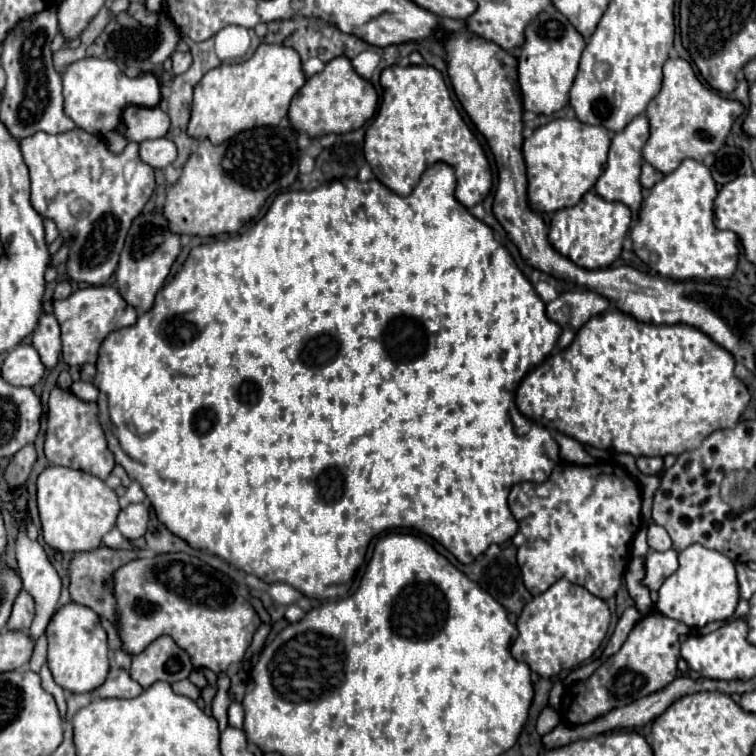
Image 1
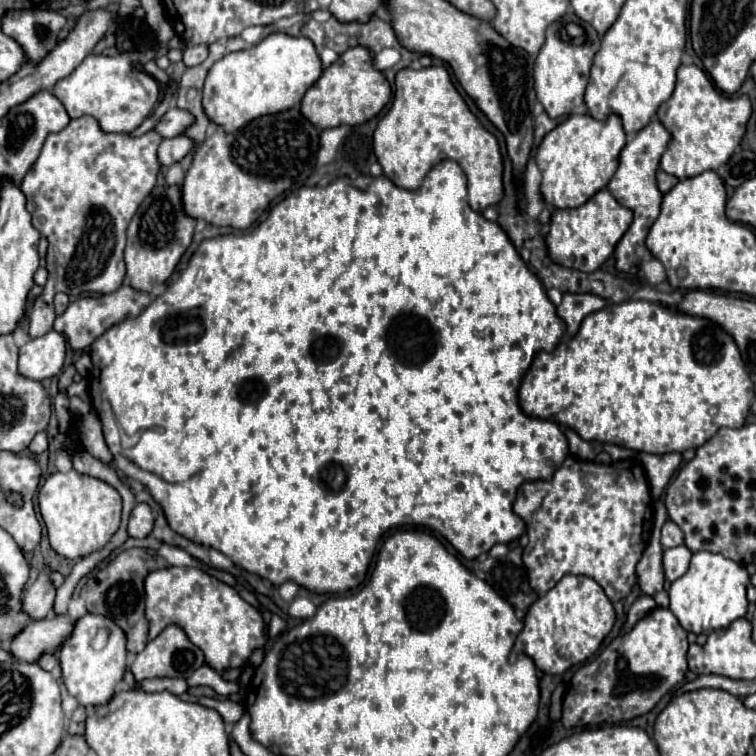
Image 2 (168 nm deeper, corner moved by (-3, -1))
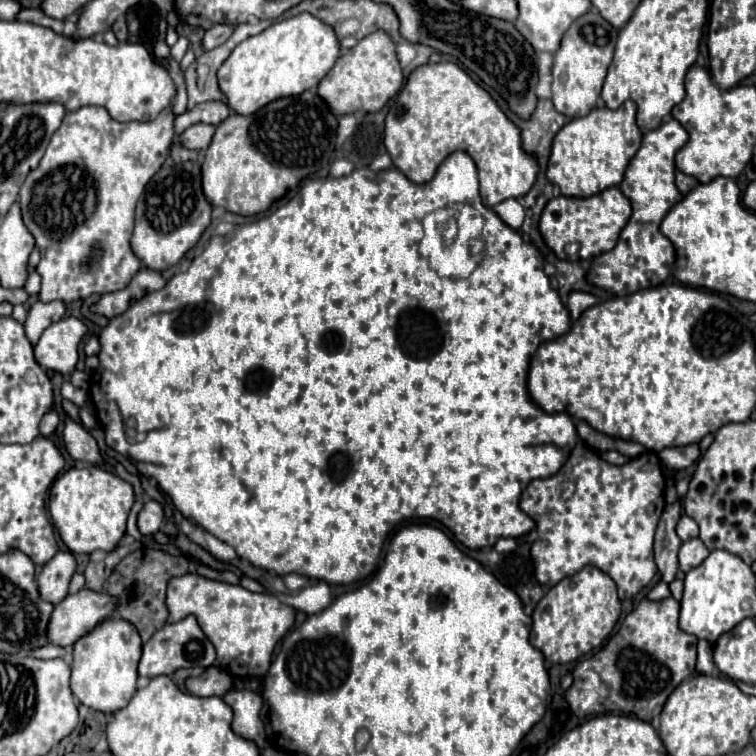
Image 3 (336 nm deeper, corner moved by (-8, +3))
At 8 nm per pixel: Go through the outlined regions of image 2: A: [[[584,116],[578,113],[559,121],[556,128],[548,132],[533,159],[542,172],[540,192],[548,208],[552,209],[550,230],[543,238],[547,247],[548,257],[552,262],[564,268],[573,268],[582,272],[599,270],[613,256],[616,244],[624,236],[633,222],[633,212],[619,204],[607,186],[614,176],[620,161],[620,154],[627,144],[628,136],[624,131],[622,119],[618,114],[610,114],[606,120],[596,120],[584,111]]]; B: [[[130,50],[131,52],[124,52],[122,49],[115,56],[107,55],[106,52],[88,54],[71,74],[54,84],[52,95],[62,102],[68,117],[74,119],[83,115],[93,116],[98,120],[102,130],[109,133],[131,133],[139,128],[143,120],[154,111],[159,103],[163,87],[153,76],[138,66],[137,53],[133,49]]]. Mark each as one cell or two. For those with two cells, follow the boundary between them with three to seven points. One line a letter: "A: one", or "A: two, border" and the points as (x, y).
A: two, border (606, 189), (599, 189), (578, 207), (552, 209)
B: one

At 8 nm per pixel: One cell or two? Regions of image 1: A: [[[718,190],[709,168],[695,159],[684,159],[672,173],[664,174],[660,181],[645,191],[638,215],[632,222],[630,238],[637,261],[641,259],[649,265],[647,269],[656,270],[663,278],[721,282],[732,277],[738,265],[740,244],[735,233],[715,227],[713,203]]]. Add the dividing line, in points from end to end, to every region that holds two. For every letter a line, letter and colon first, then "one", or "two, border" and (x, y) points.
A: one

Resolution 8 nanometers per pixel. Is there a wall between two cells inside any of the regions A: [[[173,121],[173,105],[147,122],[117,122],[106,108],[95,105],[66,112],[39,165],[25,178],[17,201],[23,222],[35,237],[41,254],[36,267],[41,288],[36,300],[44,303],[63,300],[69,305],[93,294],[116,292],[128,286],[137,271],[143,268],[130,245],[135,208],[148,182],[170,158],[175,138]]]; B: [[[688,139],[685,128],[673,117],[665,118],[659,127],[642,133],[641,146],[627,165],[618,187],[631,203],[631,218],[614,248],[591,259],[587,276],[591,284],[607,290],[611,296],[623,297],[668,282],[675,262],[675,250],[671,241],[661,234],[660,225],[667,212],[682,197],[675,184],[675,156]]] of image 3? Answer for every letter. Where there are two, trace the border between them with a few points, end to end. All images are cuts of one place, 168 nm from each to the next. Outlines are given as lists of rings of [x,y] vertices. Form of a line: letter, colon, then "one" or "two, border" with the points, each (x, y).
A: one
B: one

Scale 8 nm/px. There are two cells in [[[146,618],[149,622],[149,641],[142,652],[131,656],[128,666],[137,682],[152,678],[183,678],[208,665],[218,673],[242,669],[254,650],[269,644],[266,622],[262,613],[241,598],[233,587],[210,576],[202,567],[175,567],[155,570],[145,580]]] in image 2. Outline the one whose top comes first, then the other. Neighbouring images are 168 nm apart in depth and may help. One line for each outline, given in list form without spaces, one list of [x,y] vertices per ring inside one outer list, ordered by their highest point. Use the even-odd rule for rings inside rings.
[[[171,566],[148,574],[145,603],[149,639],[156,638],[168,625],[180,626],[190,642],[202,650],[205,665],[218,673],[242,669],[254,650],[269,644],[262,613],[243,600],[233,587],[207,574],[203,567]]]
[[[171,624],[164,628],[156,638],[149,639],[142,652],[131,656],[128,666],[137,682],[151,680],[152,678],[183,678],[191,676],[192,672],[205,666],[205,656],[193,642],[182,627]]]

